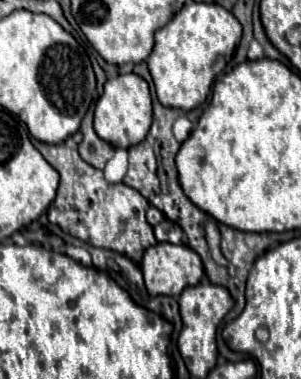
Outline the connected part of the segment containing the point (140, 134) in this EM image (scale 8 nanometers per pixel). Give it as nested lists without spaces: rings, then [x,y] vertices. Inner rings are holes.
[[[130,72],[120,74],[104,84],[104,92],[96,102],[94,110],[94,130],[104,142],[110,142],[110,146],[114,148],[128,150],[130,146],[136,146],[146,138],[150,124],[152,124],[152,100],[146,80]]]

